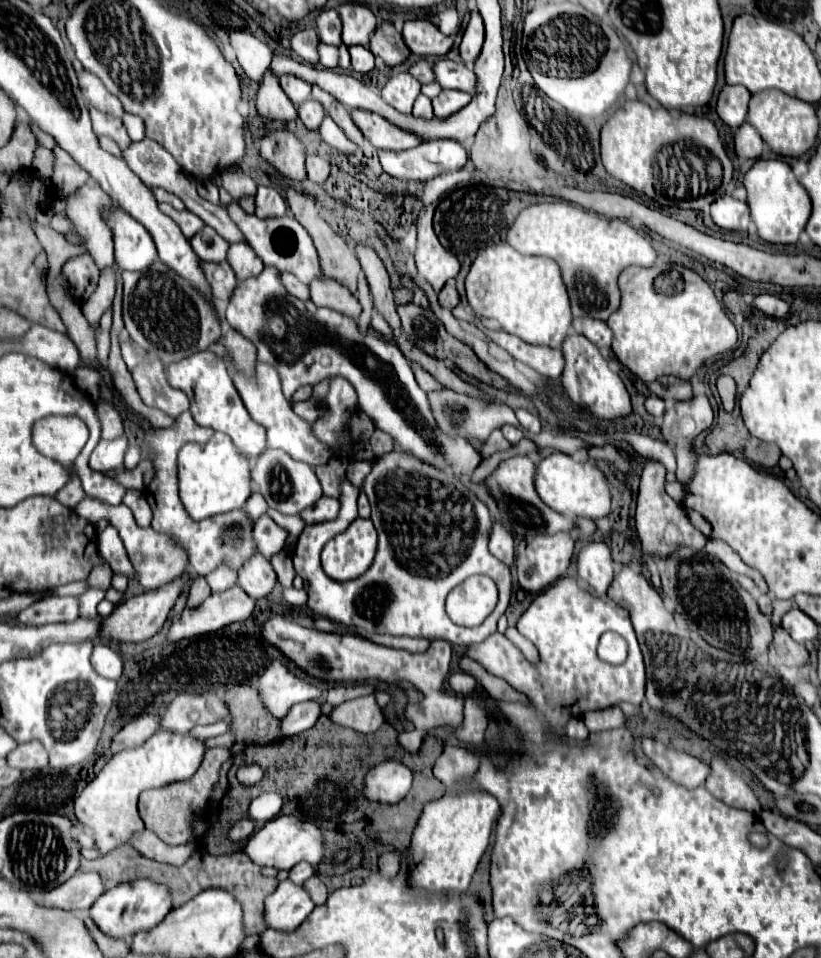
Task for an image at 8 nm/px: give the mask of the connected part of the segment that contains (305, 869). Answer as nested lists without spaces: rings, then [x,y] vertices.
[[[298,863],[296,867],[292,867],[290,871],[290,879],[294,883],[304,883],[306,879],[310,879],[314,875],[314,867],[310,863]]]

